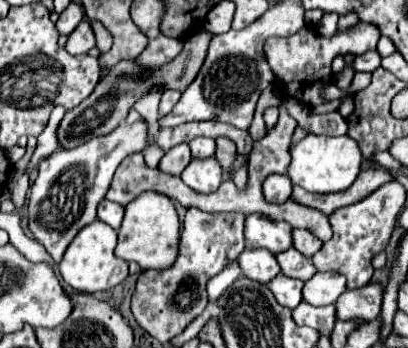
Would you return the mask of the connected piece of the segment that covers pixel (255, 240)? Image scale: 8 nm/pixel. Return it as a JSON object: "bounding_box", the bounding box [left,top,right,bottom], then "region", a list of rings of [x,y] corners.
{"bounding_box":[245,215,291,255],"region":[[[249,215],[245,221],[245,247],[267,249],[277,255],[291,247],[291,225],[261,215]]]}

